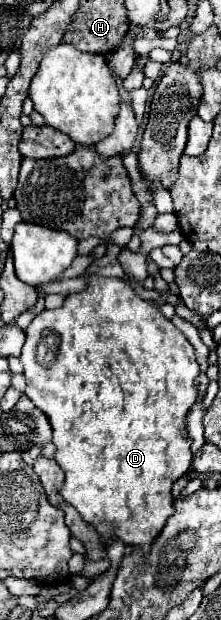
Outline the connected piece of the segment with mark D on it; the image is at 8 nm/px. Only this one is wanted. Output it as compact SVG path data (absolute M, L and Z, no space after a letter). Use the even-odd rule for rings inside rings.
M90 275L88 277L88 287L82 293L68 293L60 309L44 309L42 313L38 313L34 317L34 321L26 329L26 343L22 347L20 361L24 365L24 377L26 377L24 395L30 397L30 401L34 401L34 405L40 411L46 413L46 417L52 425L52 433L54 433L52 443L56 445L54 461L66 473L66 481L60 487L60 495L70 505L76 505L76 509L84 517L84 521L92 523L98 529L98 533L102 535L104 545L108 545L110 537L116 537L116 539L122 537L124 543L138 545L138 547L144 549L144 553L150 551L150 543L160 533L166 519L174 513L172 483L178 477L186 475L190 465L192 465L192 453L190 453L192 439L184 429L184 415L196 403L194 379L200 373L200 365L196 361L196 353L194 353L194 347L190 345L190 341L184 337L184 333L180 329L174 327L174 323L168 317L162 315L160 305L156 301L142 299L132 289L130 283L126 283L122 279L116 279L116 277L102 277L102 275L94 277L94 275Z

